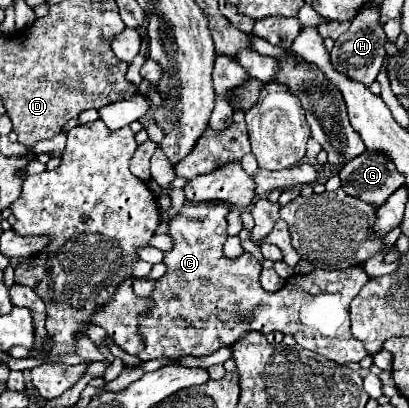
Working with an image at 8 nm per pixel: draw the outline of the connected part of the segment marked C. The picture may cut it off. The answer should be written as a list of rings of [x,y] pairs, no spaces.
[[[184,205],[182,211],[180,211],[180,215],[170,221],[170,231],[168,231],[168,235],[174,237],[174,247],[172,247],[168,253],[164,253],[164,263],[166,263],[168,271],[166,271],[166,275],[156,283],[154,291],[150,293],[150,297],[154,299],[154,309],[150,311],[150,315],[148,315],[146,319],[140,321],[140,325],[142,325],[140,331],[142,331],[142,337],[144,337],[146,349],[140,351],[138,359],[140,359],[140,361],[150,361],[150,359],[160,359],[160,357],[180,357],[180,355],[196,355],[196,357],[200,357],[200,355],[210,355],[210,353],[218,351],[220,347],[232,345],[232,343],[234,343],[236,339],[240,339],[246,331],[262,331],[262,333],[282,331],[284,335],[290,333],[290,335],[296,339],[296,343],[298,343],[300,347],[310,349],[310,351],[316,351],[318,355],[322,355],[322,357],[326,357],[326,359],[330,359],[330,361],[336,361],[336,363],[340,363],[340,365],[360,363],[360,361],[368,355],[368,351],[366,351],[364,343],[358,341],[358,339],[354,339],[352,333],[350,333],[350,313],[348,313],[348,307],[350,307],[352,299],[358,295],[360,287],[368,281],[368,275],[364,273],[364,269],[362,269],[362,267],[350,267],[350,269],[340,269],[340,271],[322,271],[322,269],[316,269],[316,271],[312,271],[312,273],[308,273],[308,275],[300,275],[300,273],[298,273],[298,275],[288,277],[288,279],[286,279],[286,285],[284,285],[280,291],[268,293],[268,291],[262,289],[262,285],[260,285],[260,281],[258,281],[258,277],[260,277],[260,265],[256,263],[256,259],[254,259],[250,253],[244,253],[244,255],[238,257],[238,259],[226,259],[226,257],[224,257],[222,245],[224,245],[224,241],[226,241],[226,237],[228,237],[228,235],[226,235],[226,215],[228,215],[228,209],[226,209],[224,205]]]

